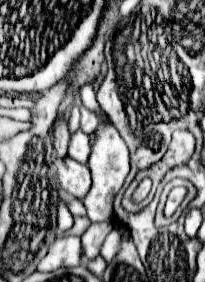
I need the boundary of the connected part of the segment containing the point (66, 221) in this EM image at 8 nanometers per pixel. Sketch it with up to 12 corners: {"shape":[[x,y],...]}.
{"shape":[[63,200],[59,202],[59,230],[67,232],[73,226],[73,216]]}

